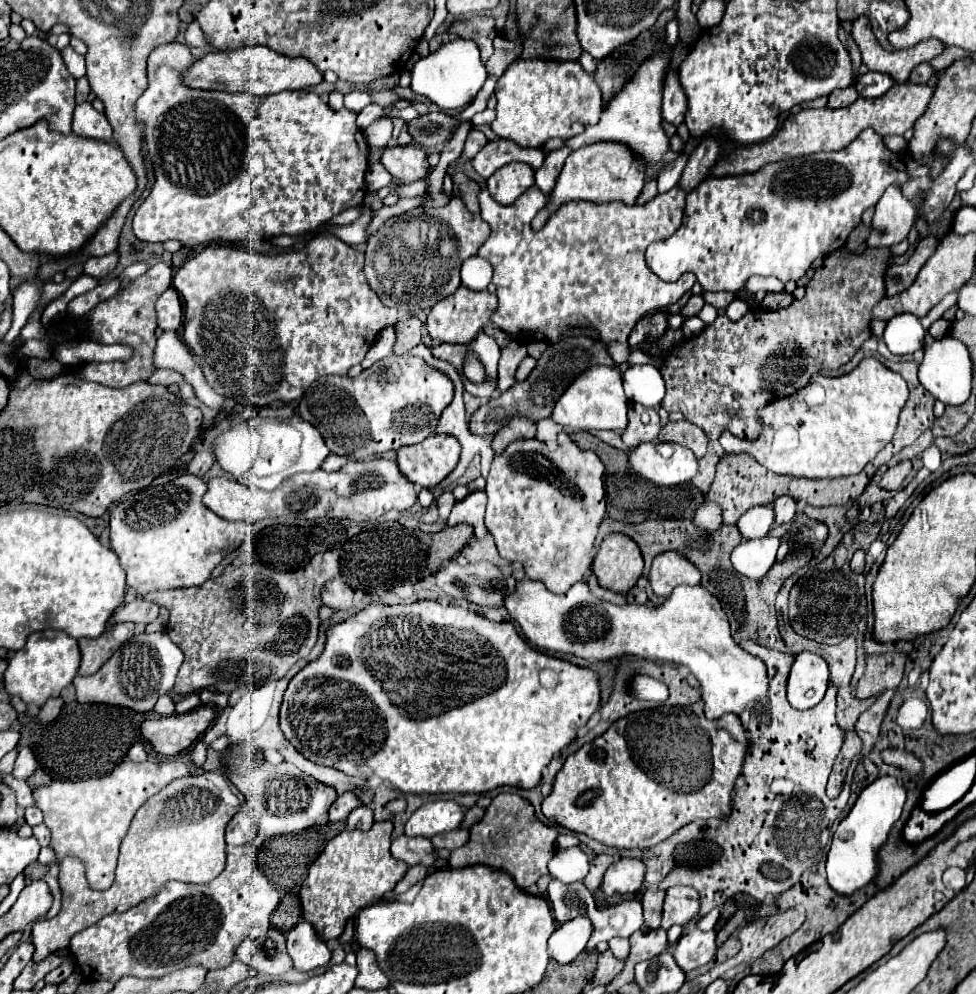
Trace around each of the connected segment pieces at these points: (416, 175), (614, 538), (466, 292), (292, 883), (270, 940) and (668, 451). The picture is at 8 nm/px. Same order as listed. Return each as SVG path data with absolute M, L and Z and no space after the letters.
M391 145L383 149L381 163L397 183L415 183L429 173L427 153L421 145Z
M613 533L607 535L599 545L591 571L597 575L603 589L627 595L641 577L643 557L631 537Z
M459 287L449 297L441 299L427 317L427 333L431 339L451 345L471 345L479 331L489 323L491 315L497 309L497 297L489 291L471 291L467 287Z
M313 827L313 829L307 829L303 833L283 833L283 835L277 835L277 837L269 837L265 839L263 837L263 843L255 855L257 859L257 865L263 867L263 875L269 879L269 883L279 889L279 891L285 891L285 893L297 893L301 883L305 881L307 877L307 869L309 865L317 859L315 855L323 849L325 845L325 839L319 837L317 841L315 839L307 839L309 833L315 833L317 829L321 827Z
M269 929L267 935L259 939L245 939L237 947L235 959L243 961L259 975L279 977L291 969L291 957L285 949L285 935L277 929Z
M639 443L629 451L629 465L639 477L661 487L687 483L697 473L693 451L677 443Z

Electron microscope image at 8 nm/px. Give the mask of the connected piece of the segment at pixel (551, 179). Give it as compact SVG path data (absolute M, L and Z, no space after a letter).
M565 147L547 153L543 167L537 169L537 173L535 173L535 183L537 183L539 189L543 189L545 193L551 193L551 191L553 191L553 185L555 185L559 173L561 173L561 167L563 167L563 163L565 163L565 159L567 159L567 153L571 153L571 151L565 149Z

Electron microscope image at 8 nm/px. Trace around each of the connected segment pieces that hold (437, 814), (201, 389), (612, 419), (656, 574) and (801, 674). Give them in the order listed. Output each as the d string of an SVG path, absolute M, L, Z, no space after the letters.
M435 801L419 807L405 825L407 837L433 837L437 833L453 831L463 821L463 807L455 801Z
M165 331L157 339L155 367L159 367L159 369L169 367L173 371L179 371L185 377L185 381L193 385L195 395L201 403L211 407L215 413L219 413L223 409L223 397L207 385L201 365L195 361L195 357L187 349L187 345L179 339L177 331Z
M595 365L585 369L561 395L553 409L553 421L569 431L591 431L591 429L625 429L627 427L629 399L623 393L621 375L613 367Z
M665 551L653 559L649 581L651 581L651 589L657 597L669 597L671 591L681 583L699 585L701 573L681 553Z
M803 651L795 657L789 679L787 679L787 701L793 709L805 711L815 707L829 685L827 661L817 655Z

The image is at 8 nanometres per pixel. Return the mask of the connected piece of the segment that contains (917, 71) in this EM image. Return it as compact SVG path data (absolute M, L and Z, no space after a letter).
M921 63L921 65L917 65L917 67L911 71L909 81L911 81L911 83L929 83L931 73L935 73L933 67L931 67L929 63Z

